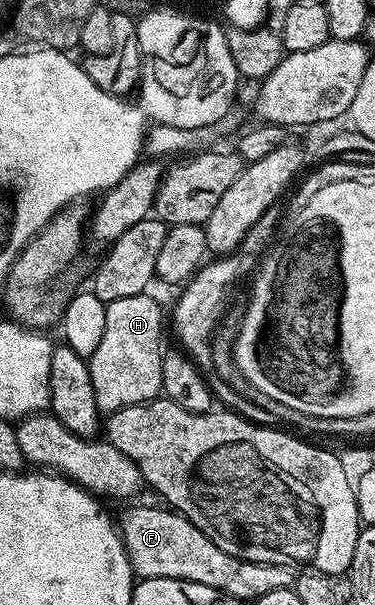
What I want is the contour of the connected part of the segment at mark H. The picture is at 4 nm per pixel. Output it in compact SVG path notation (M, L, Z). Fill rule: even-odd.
M150 292L129 295L129 299L106 302L105 331L101 343L87 362L93 395L97 395L100 414L110 415L125 407L144 405L160 396L161 359L165 352L165 309L151 298Z

